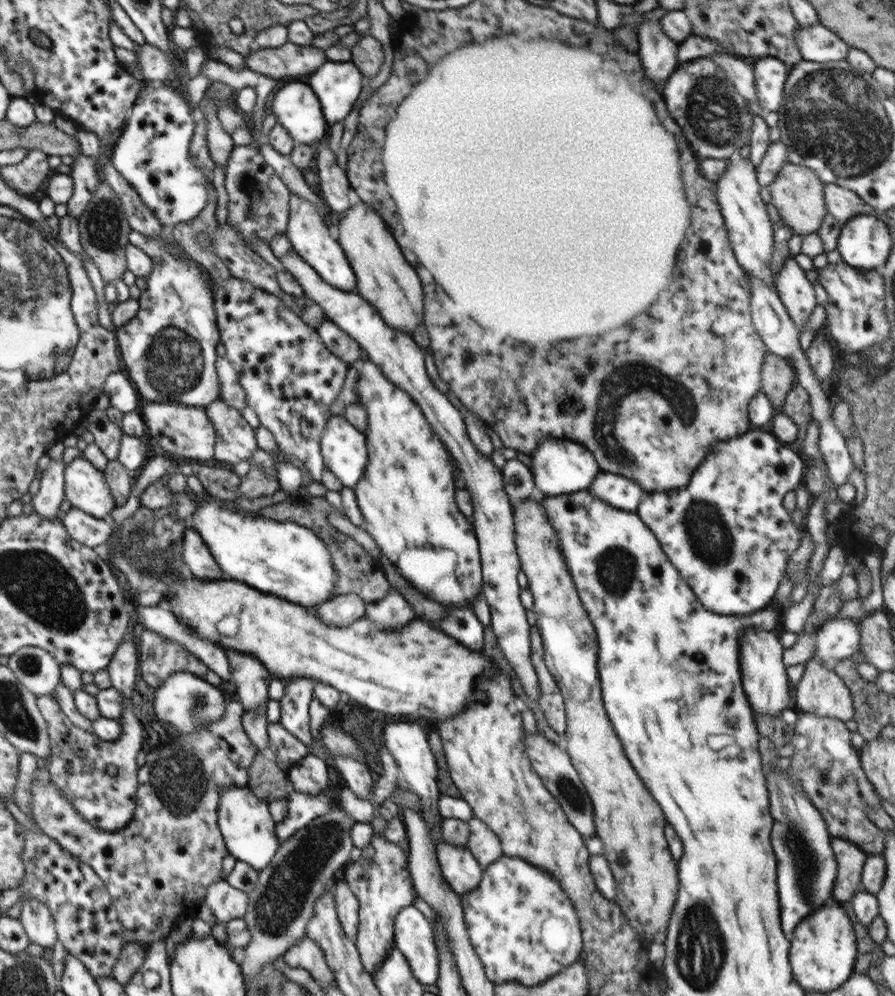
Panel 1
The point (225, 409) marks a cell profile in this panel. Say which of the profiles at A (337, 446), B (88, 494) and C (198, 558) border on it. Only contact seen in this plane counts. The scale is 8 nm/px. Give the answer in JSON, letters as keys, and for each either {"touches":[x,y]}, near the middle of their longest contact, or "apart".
{"A":"apart","B":"apart","C":"apart"}

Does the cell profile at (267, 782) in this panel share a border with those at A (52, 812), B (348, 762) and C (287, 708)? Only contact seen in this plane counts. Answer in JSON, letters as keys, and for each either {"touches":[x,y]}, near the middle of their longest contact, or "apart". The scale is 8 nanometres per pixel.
{"A":{"touches":[249,767]},"B":"apart","C":"apart"}

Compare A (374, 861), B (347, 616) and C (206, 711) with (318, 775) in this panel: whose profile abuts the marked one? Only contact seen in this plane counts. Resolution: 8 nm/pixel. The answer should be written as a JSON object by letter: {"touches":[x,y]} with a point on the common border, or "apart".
{"A":"apart","B":"apart","C":"apart"}

